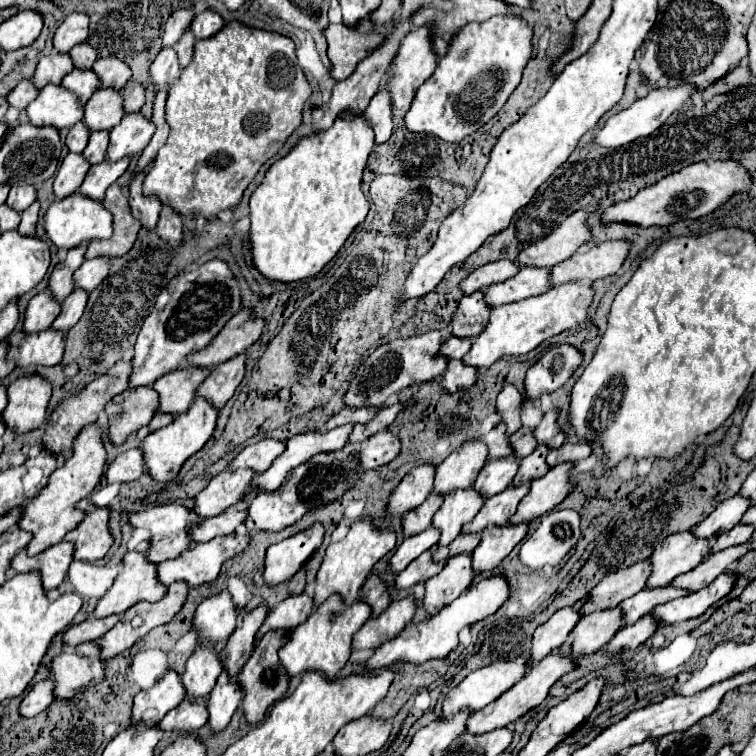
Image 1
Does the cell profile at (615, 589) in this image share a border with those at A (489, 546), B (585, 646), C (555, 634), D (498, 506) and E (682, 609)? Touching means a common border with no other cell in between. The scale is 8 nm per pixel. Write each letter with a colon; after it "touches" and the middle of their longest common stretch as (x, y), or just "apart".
A: apart
B: touches (599, 610)
C: touches (580, 607)
D: apart
E: apart

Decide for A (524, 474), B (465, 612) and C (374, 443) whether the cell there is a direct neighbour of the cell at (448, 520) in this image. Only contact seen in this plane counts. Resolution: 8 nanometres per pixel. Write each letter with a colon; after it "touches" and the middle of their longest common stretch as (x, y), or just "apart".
A: apart
B: apart
C: apart

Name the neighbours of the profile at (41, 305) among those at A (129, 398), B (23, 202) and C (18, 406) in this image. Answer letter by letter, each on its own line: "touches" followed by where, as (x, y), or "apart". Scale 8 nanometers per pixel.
A: apart
B: apart
C: apart

